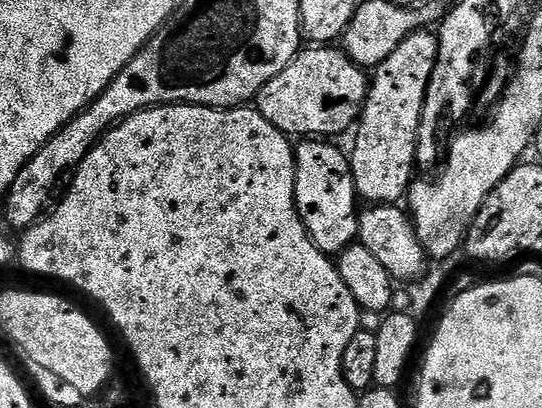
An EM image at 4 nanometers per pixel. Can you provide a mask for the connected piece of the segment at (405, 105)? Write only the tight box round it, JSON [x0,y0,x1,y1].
[348,28,438,205]

